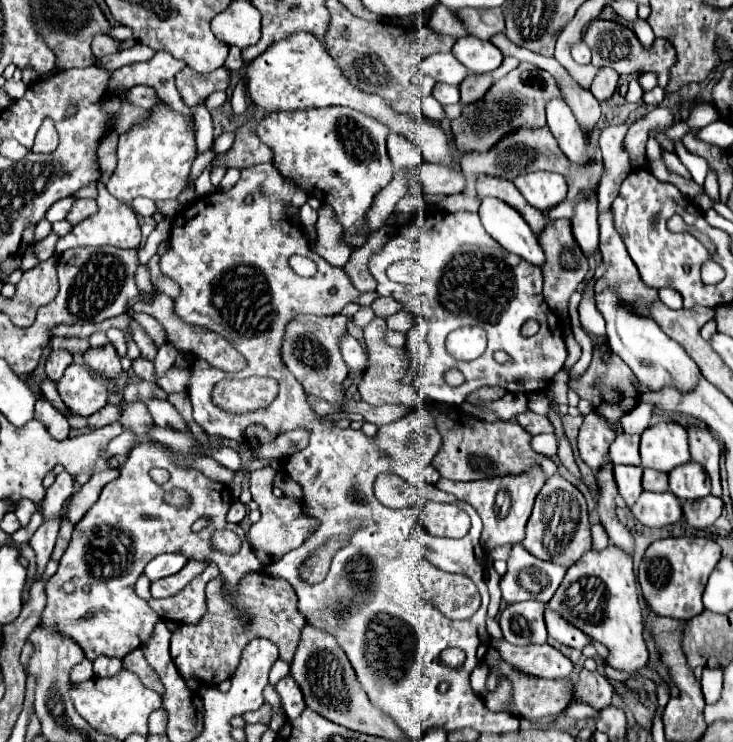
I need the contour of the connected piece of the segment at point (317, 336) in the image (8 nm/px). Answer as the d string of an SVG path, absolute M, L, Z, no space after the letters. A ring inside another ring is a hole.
M298 314L294 320L288 322L286 332L284 332L284 340L282 340L282 348L280 348L280 356L282 362L286 364L286 368L294 374L294 378L302 384L302 388L308 394L314 394L316 398L326 400L328 404L332 404L334 408L340 410L352 410L352 412L360 412L368 422L382 426L382 424L390 424L398 418L402 418L408 410L406 408L398 408L398 406L380 406L380 408L370 408L366 402L356 402L354 398L350 398L344 392L344 380L350 372L348 364L342 360L340 350L338 350L338 336L346 330L348 318L342 314L334 314L334 316L314 316L314 314Z

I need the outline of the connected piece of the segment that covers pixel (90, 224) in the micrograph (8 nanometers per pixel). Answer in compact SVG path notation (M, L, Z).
M100 179L97 180L96 186L98 189L98 198L96 198L98 212L88 216L80 224L76 224L70 234L60 238L58 244L56 244L54 255L60 255L64 250L78 248L78 246L104 246L104 244L112 244L116 248L138 248L142 234L140 234L140 226L138 226L134 210L130 206L120 204L118 200L114 200L114 196L110 196L110 192L106 192L106 187Z

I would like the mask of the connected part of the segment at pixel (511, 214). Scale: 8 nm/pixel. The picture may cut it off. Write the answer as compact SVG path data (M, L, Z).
M484 198L480 204L480 218L488 234L504 250L518 254L520 258L524 258L534 266L544 264L544 252L536 236L532 236L528 224L514 208L510 208L502 200Z

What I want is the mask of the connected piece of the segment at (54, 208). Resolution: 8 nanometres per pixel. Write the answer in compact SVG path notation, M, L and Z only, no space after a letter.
M74 196L58 200L47 211L45 218L52 224L65 219L75 200Z

